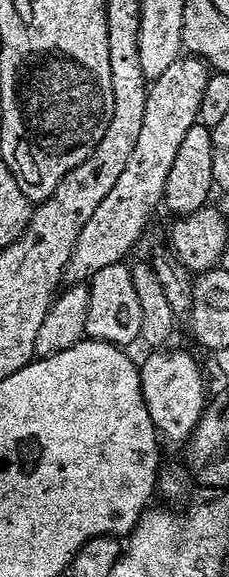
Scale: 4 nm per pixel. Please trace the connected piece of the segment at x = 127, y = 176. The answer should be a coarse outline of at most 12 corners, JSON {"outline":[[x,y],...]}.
{"outline":[[179,55],[149,82],[128,167],[84,223],[67,282],[127,260],[163,204],[211,70]]}

